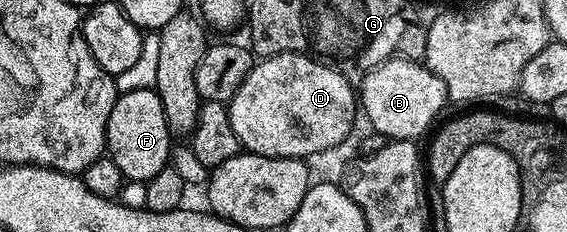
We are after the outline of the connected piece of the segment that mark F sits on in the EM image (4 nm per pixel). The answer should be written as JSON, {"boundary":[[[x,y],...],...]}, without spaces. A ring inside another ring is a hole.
{"boundary":[[[154,87],[129,90],[116,95],[113,114],[109,114],[106,155],[117,162],[117,170],[128,181],[152,180],[162,168],[168,167],[171,159],[173,137],[167,125],[163,103]]]}

